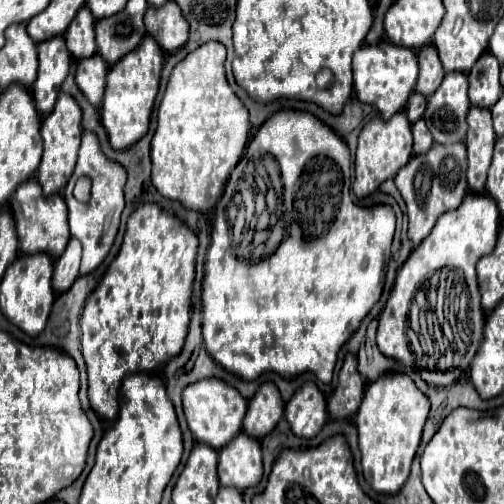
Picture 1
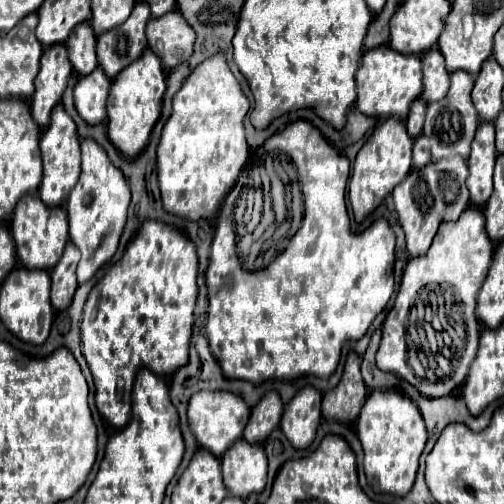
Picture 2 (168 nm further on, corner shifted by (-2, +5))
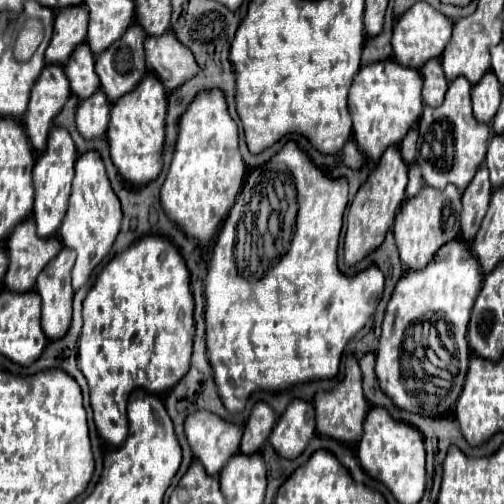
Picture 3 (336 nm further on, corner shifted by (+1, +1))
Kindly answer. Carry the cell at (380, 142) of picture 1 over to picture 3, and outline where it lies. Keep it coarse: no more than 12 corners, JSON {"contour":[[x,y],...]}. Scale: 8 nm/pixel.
{"contour":[[387,147],[349,205],[347,265],[381,245],[405,199],[407,163]]}

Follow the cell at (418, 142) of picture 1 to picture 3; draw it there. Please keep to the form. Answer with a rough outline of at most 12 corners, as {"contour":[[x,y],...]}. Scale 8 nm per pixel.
{"contour":[[409,165],[407,199],[417,195],[423,187],[419,165]]}

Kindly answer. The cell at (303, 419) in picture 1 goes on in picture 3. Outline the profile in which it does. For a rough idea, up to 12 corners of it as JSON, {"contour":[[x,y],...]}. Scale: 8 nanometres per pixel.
{"contour":[[293,399],[275,429],[271,445],[295,459],[315,435],[315,409]]}

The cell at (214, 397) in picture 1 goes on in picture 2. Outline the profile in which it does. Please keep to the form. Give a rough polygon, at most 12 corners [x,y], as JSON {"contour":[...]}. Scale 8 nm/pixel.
{"contour":[[196,393],[200,447],[218,459],[242,437],[250,409],[232,393]]}

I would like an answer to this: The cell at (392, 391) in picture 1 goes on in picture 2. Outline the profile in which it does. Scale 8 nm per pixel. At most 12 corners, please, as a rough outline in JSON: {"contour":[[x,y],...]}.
{"contour":[[372,391],[356,431],[378,493],[408,495],[428,441],[418,407]]}

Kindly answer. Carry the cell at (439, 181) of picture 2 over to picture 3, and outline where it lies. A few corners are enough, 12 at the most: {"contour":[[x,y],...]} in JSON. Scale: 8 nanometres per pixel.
{"contour":[[425,185],[393,221],[401,263],[423,269],[459,235],[461,191]]}

